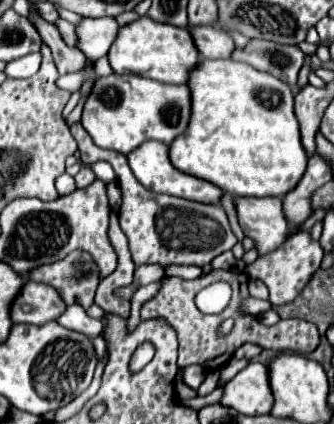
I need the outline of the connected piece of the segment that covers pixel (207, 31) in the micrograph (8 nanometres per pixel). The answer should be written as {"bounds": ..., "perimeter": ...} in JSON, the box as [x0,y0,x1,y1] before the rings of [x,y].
{"bounds":[188,26,234,58],"perimeter":[[[188,26],[188,32],[202,58],[230,58],[234,40],[218,26]]]}

